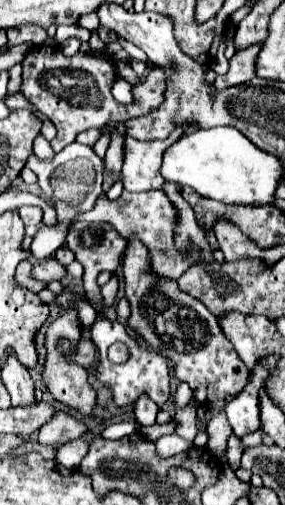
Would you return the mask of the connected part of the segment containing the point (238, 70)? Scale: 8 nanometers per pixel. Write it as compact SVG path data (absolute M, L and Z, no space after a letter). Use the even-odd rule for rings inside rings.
M250 46L248 50L240 50L236 56L232 56L230 70L228 70L228 74L216 78L214 92L222 92L230 86L240 86L240 84L250 82L256 76L256 72L254 72L256 50L260 50L260 46Z

